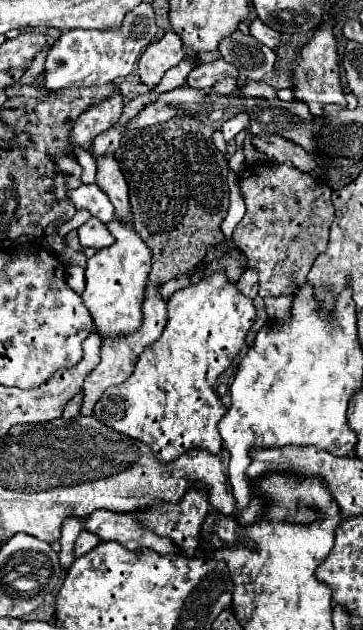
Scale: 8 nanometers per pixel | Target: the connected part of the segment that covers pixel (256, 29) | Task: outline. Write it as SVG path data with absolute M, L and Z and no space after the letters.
M254 18L252 22L250 22L250 34L258 40L258 42L262 42L264 46L268 46L268 48L276 48L278 46L278 42L280 42L280 34L276 32L276 30L272 30L272 28L268 28L264 22L260 22L258 18Z

